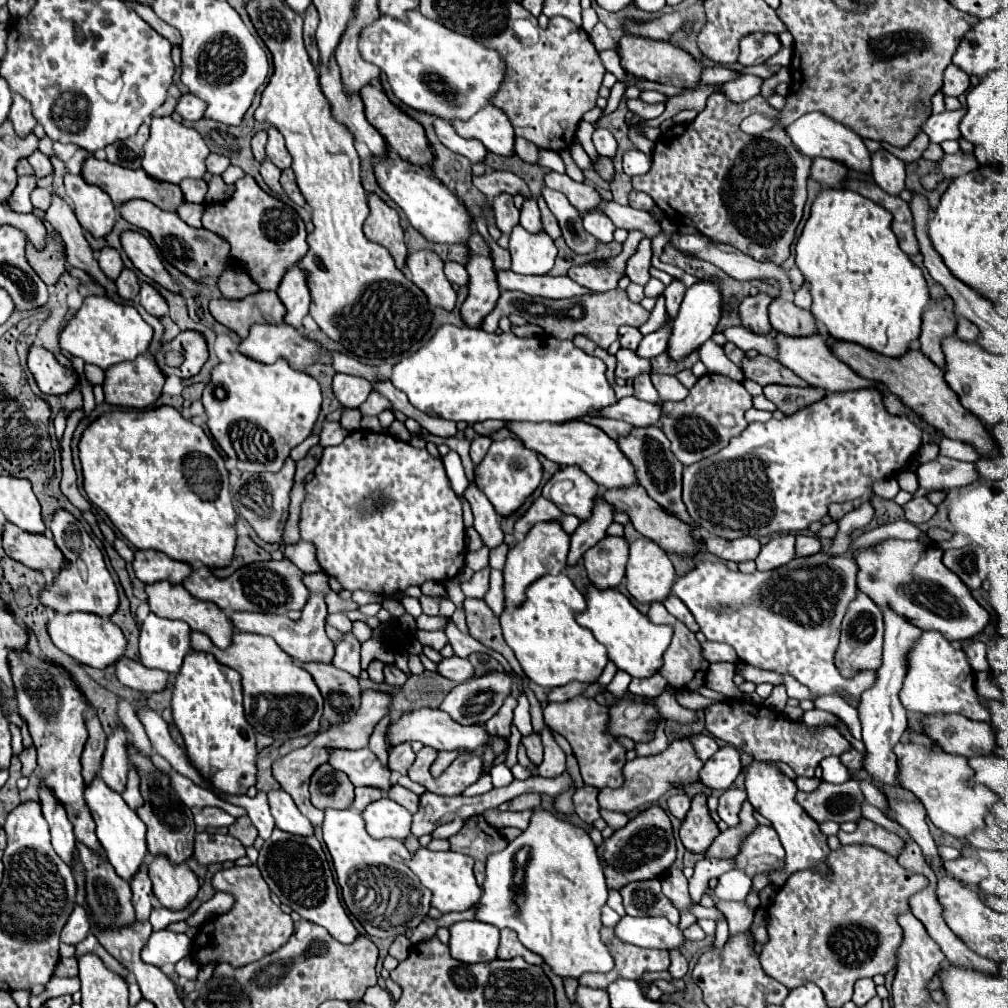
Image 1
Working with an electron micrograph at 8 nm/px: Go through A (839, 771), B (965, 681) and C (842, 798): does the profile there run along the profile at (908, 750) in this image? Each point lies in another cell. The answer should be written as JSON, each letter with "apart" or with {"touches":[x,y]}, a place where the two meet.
{"A":"apart","B":"apart","C":"apart"}

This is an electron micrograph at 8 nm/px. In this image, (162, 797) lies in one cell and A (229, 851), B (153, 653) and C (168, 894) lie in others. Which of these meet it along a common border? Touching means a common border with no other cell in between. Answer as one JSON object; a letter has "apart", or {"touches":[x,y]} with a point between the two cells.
{"A":{"touches":[192,844]},"B":"apart","C":{"touches":[168,859]}}

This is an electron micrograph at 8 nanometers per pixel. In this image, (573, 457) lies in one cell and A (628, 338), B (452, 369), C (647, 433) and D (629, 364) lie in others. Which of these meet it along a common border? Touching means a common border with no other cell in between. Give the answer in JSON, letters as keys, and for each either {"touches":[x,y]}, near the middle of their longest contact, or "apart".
{"A":"apart","B":{"touches":[542,421]},"C":{"touches":[629,461]},"D":"apart"}

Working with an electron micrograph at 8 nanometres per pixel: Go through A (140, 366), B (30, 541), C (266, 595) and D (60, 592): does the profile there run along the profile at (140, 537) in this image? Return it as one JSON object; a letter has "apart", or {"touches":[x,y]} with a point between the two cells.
{"A":{"touches":[141,409]},"B":"apart","C":{"touches":[203,564]},"D":"apart"}

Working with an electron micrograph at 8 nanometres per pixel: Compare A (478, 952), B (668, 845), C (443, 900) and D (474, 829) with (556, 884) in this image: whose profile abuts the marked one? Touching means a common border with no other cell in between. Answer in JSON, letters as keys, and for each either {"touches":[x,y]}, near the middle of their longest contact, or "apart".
{"A":{"touches":[487,922]},"B":{"touches":[603,868]},"C":{"touches":[480,895]},"D":{"touches":[486,861]}}

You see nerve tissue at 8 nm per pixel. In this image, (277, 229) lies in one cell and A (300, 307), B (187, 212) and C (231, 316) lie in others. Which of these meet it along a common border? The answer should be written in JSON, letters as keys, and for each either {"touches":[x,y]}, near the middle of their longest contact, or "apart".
{"A":{"touches":[284,275]},"B":{"touches":[201,216]},"C":{"touches":[267,290]}}

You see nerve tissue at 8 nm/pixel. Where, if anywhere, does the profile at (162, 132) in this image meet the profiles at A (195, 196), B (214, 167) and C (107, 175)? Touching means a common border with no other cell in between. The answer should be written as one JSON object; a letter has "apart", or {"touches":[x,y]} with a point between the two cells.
{"A":{"touches":[190,178]},"B":{"touches":[205,162]},"C":{"touches":[157,178]}}

